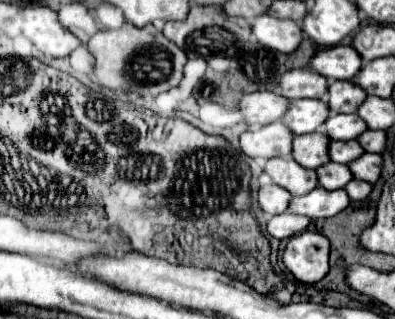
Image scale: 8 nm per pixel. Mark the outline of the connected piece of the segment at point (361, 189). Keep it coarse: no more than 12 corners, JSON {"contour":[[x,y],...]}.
{"contour":[[354,178],[346,192],[352,200],[366,200],[372,184]]}

